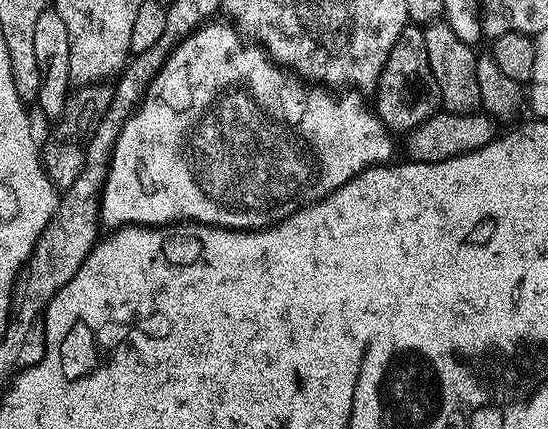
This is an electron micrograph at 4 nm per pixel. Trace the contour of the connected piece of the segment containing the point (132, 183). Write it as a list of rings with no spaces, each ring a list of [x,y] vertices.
[[[206,23],[200,29],[185,37],[174,47],[155,79],[147,87],[140,105],[125,121],[119,139],[109,160],[109,175],[105,180],[105,190],[101,192],[101,220],[109,227],[143,225],[163,227],[168,223],[179,223],[184,219],[204,225],[219,225],[222,229],[268,229],[270,225],[287,219],[295,211],[321,201],[328,193],[335,192],[343,183],[350,181],[356,173],[390,160],[394,138],[385,125],[370,108],[364,107],[357,95],[343,95],[336,101],[332,92],[321,87],[310,87],[302,78],[290,75],[279,65],[272,63],[264,50],[243,44],[243,39],[230,24]]]

